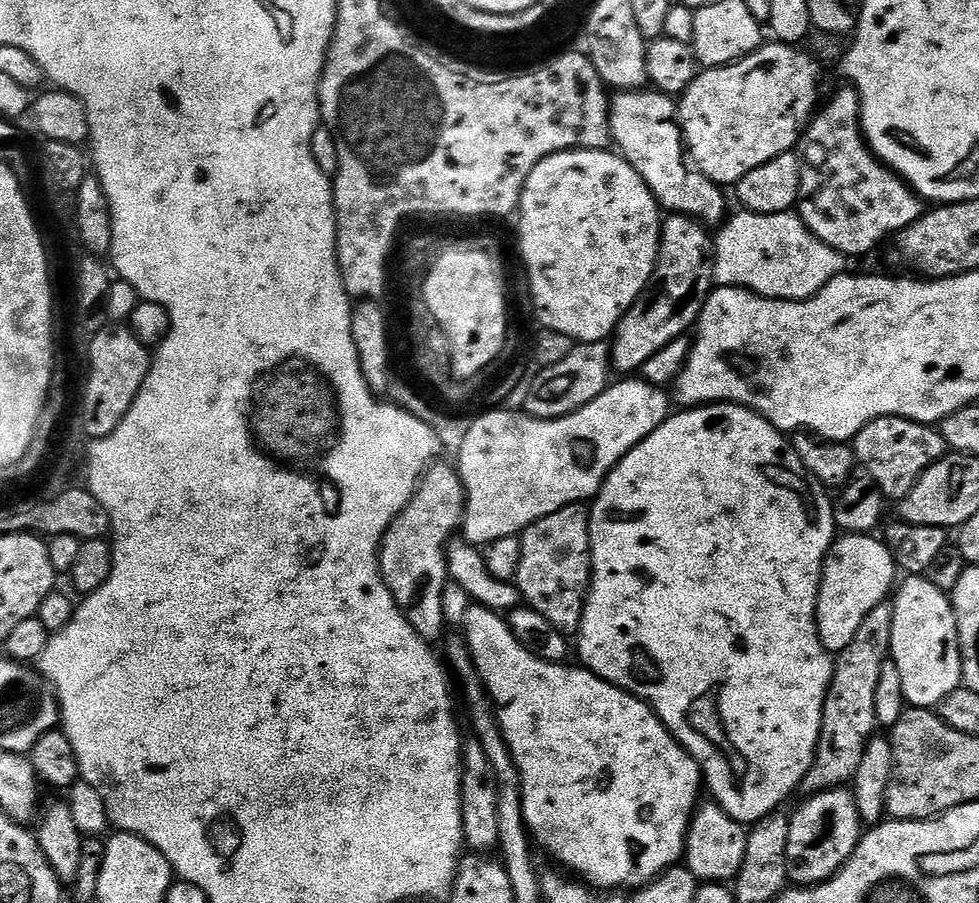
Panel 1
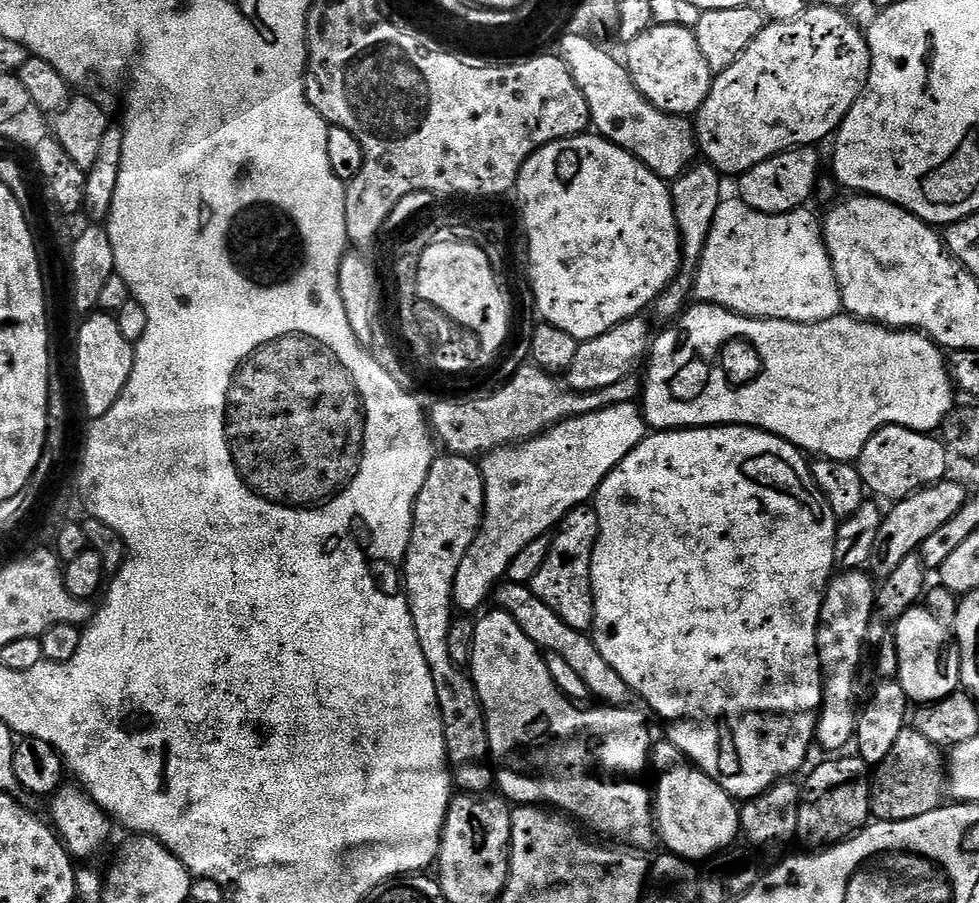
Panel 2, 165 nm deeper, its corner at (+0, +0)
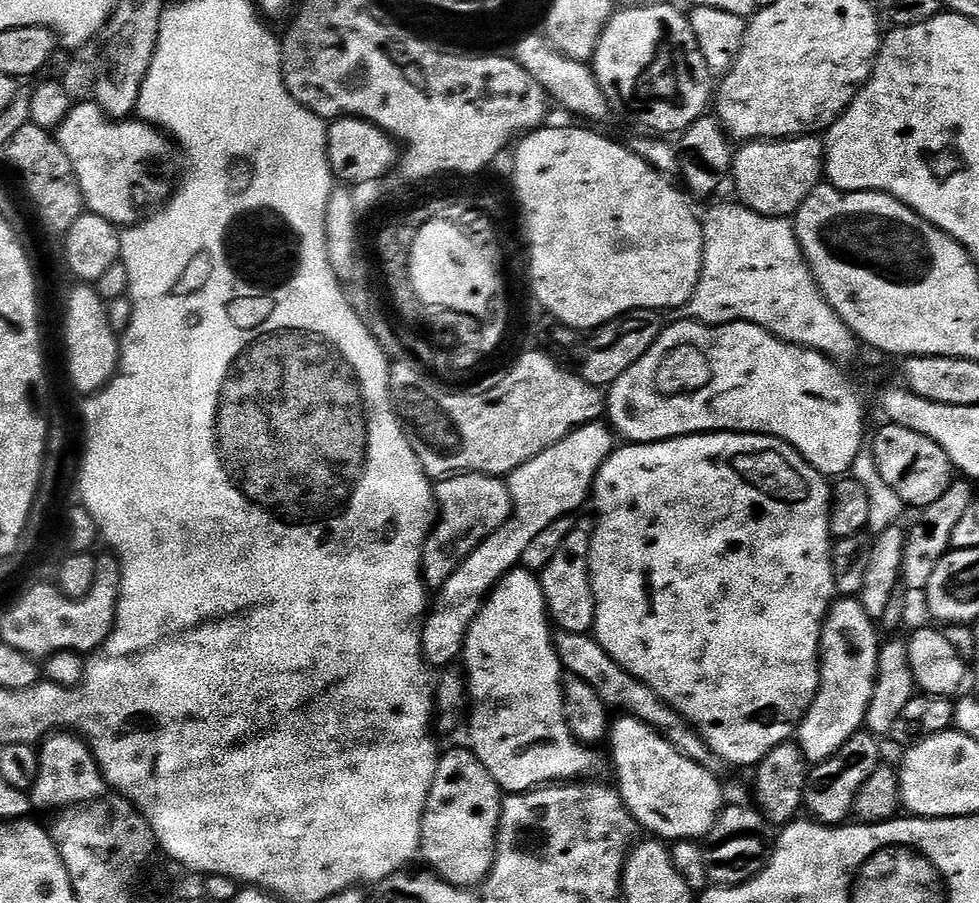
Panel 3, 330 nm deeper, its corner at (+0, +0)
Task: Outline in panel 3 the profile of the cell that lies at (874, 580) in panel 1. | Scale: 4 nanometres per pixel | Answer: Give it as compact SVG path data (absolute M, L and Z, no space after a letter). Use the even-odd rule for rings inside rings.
M840 598L828 609L820 635L820 685L798 729L798 743L809 765L836 756L848 739L864 728L866 710L876 685L881 643L877 621L866 614L859 599Z

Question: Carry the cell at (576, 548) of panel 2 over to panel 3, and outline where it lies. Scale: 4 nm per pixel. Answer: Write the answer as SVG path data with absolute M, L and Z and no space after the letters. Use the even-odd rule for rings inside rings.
M577 519L572 525L570 534L566 534L566 542L562 542L558 554L554 554L554 558L550 558L544 571L539 573L542 594L551 623L562 632L591 633L596 622L596 599L592 593L588 573L593 527L591 519Z

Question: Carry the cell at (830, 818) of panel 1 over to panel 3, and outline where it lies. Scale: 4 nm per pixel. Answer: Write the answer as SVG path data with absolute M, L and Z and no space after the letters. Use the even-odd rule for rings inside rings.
M858 731L848 739L846 746L842 746L842 750L838 750L836 756L823 760L809 771L803 807L813 821L840 826L853 815L852 807L858 798L858 790L862 790L866 778L870 778L874 770L882 767L880 744L881 741L871 732Z

